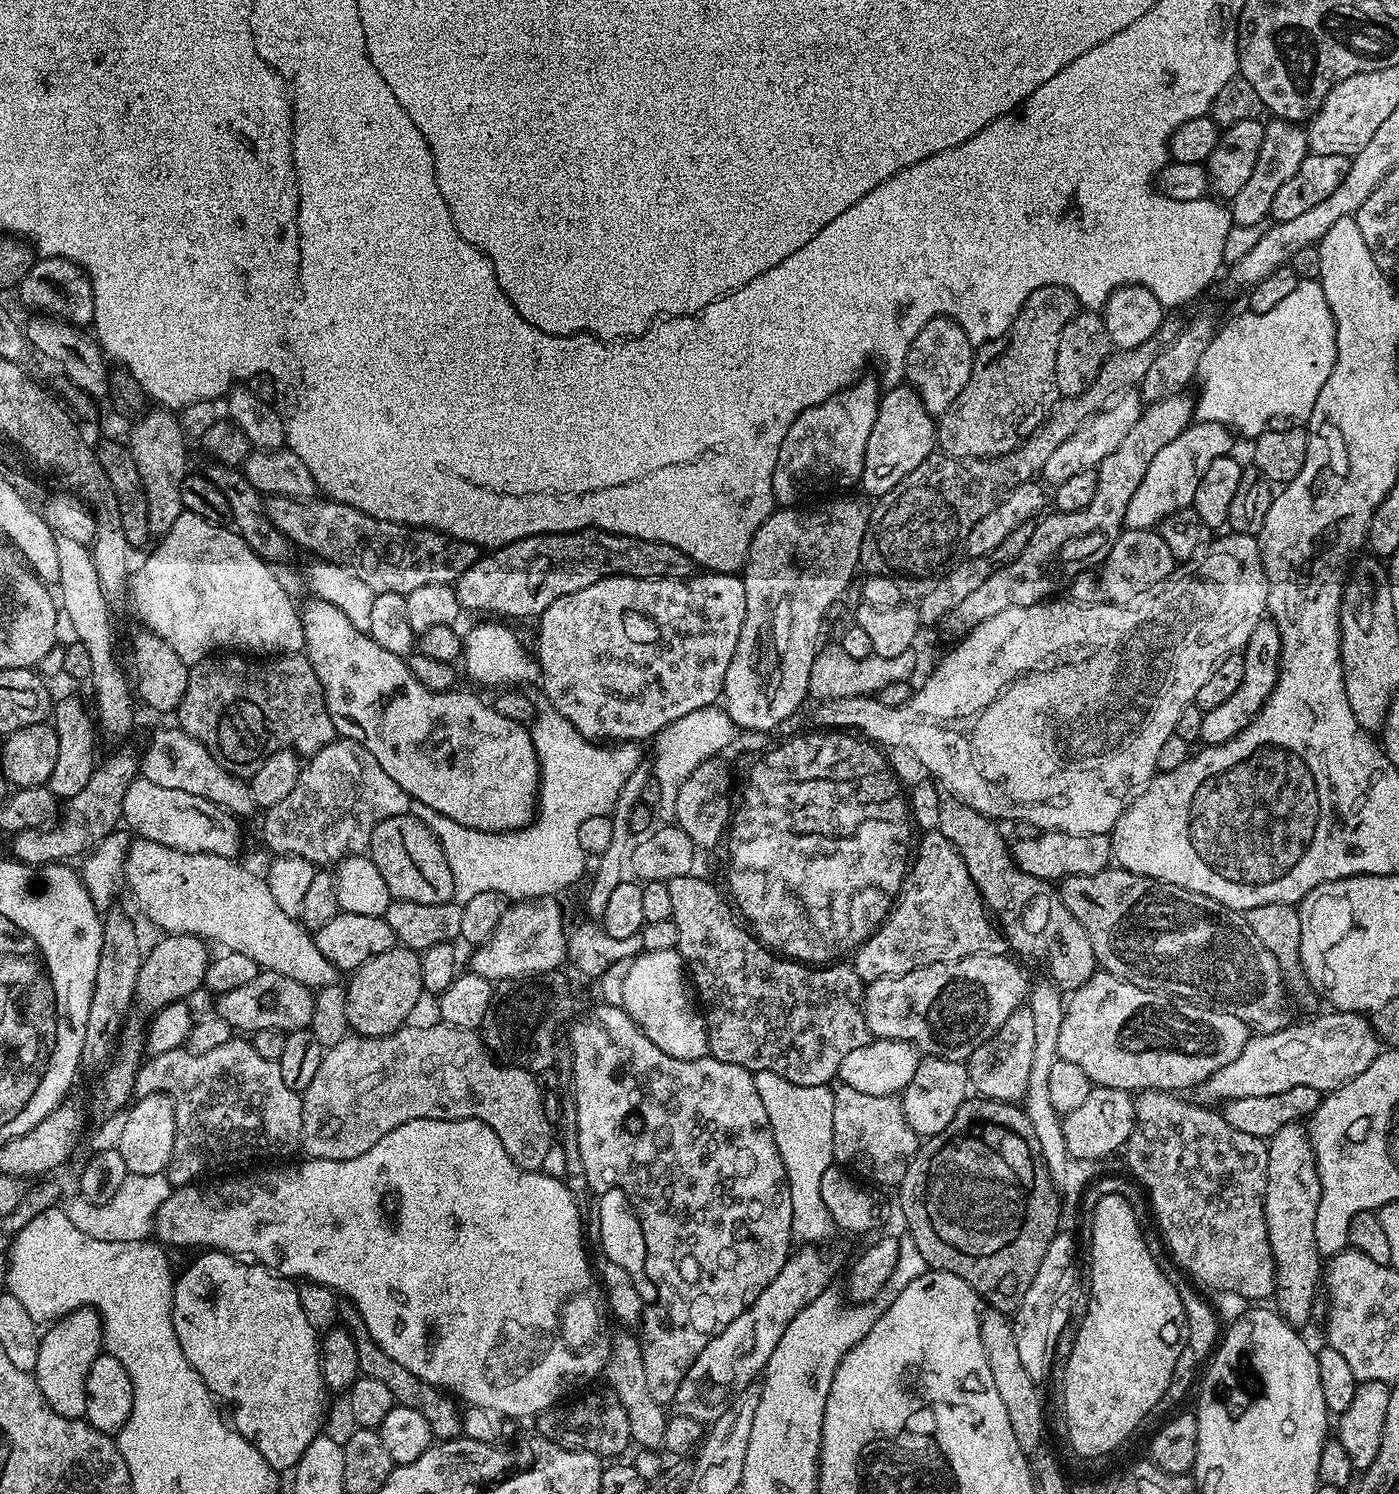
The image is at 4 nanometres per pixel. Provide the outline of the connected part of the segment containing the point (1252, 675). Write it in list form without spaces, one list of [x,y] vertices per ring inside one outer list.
[[[1271,618],[1260,620],[1258,626],[1254,626],[1242,655],[1244,657],[1242,683],[1238,686],[1238,690],[1234,690],[1233,696],[1226,698],[1222,706],[1214,706],[1214,710],[1204,713],[1200,740],[1205,745],[1221,744],[1246,730],[1246,726],[1250,726],[1252,719],[1262,710],[1266,698],[1270,698],[1280,673],[1280,635],[1278,626]]]

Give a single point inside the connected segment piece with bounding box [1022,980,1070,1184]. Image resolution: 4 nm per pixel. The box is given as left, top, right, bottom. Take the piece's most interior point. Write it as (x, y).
(1046, 1002)

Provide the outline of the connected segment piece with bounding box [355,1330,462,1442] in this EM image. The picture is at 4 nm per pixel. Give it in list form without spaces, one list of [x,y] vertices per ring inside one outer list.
[[[357,1331],[355,1338],[358,1346],[358,1362],[363,1375],[378,1378],[378,1382],[383,1382],[390,1389],[390,1394],[394,1394],[397,1404],[404,1404],[408,1408],[418,1410],[418,1414],[422,1414],[422,1418],[426,1418],[426,1422],[430,1422],[430,1430],[437,1441],[455,1440],[461,1435],[462,1412],[459,1407],[456,1409],[457,1401],[449,1393],[418,1378],[418,1374],[410,1374],[410,1370],[406,1370],[406,1366],[398,1366],[398,1362],[394,1362],[394,1358],[390,1358],[390,1354],[386,1354],[378,1347],[369,1338],[367,1332]]]

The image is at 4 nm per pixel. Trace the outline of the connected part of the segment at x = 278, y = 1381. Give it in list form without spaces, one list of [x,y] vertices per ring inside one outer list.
[[[204,1250],[199,1255],[201,1256],[181,1276],[179,1273],[175,1277],[172,1285],[172,1325],[174,1334],[178,1338],[178,1346],[182,1346],[182,1354],[186,1354],[186,1362],[194,1366],[194,1370],[200,1375],[202,1382],[208,1387],[213,1397],[221,1401],[224,1399],[232,1407],[233,1421],[231,1420],[231,1423],[236,1431],[252,1443],[254,1450],[258,1450],[258,1454],[262,1454],[262,1458],[266,1458],[266,1462],[276,1469],[277,1473],[284,1474],[284,1471],[287,1473],[295,1469],[302,1454],[306,1454],[306,1446],[310,1446],[310,1442],[314,1442],[314,1438],[322,1432],[320,1423],[324,1420],[326,1389],[320,1369],[320,1342],[317,1329],[313,1328],[312,1323],[306,1318],[296,1293],[297,1285],[291,1279],[277,1276],[271,1268],[266,1268],[259,1262],[245,1262],[235,1255],[219,1250]]]

